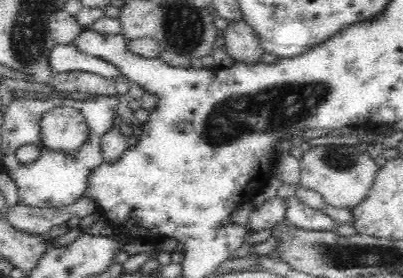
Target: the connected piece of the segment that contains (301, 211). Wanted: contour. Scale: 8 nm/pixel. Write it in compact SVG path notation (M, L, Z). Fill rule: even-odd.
M297 195L283 199L285 201L284 220L297 228L308 231L333 231L339 222L331 219L321 210L316 210L299 200Z

